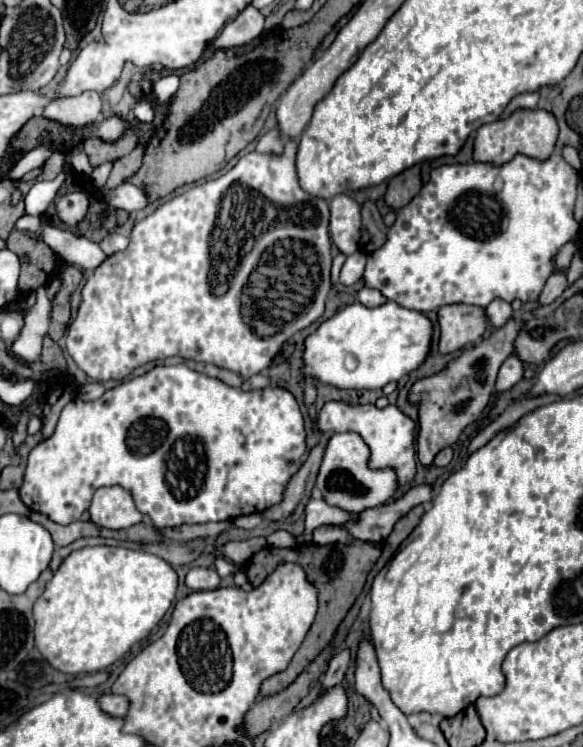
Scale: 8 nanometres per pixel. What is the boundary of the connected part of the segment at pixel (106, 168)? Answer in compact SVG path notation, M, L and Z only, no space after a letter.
M108 161L108 163L98 165L98 167L92 171L92 181L96 183L96 187L102 187L102 185L106 183L106 179L108 179L110 171L112 171L112 163L110 163L110 161Z

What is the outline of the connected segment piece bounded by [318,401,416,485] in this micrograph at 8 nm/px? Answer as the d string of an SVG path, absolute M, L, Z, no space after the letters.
M328 401L320 415L318 415L318 427L322 433L338 433L338 431L356 431L370 447L370 467L382 469L382 467L394 467L398 471L400 485L408 483L416 473L416 449L414 449L414 429L416 423L404 415L396 405L388 405L386 409L378 409L376 405L346 405L340 401Z

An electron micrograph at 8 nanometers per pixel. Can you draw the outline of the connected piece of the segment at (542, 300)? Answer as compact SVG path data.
M556 271L550 275L550 279L546 281L542 293L538 295L538 307L544 307L544 305L550 305L554 299L558 299L566 289L566 273L564 271Z

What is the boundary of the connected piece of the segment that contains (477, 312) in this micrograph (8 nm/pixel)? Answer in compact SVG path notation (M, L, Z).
M476 305L440 307L440 353L452 353L478 341L488 325L486 309Z

